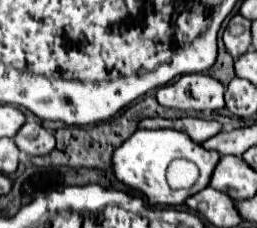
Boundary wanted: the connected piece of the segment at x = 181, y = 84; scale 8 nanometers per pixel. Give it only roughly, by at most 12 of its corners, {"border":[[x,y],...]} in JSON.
{"border":[[190,74],[158,88],[160,106],[224,108],[224,86]]}

